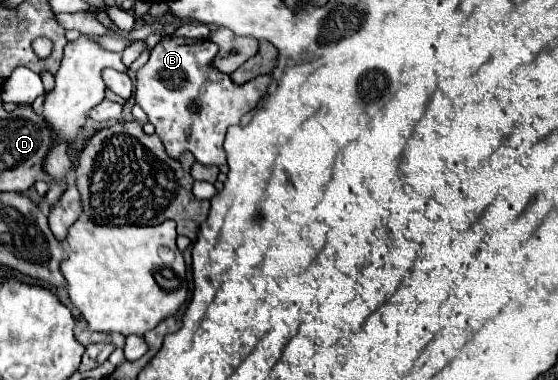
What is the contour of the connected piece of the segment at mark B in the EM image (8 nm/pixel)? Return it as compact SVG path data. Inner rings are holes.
M171 36L163 38L151 50L149 62L137 70L135 102L145 110L149 122L155 126L155 134L161 138L171 158L177 158L181 152L189 150L201 164L225 164L223 140L227 126L239 124L239 118L257 106L271 82L269 76L261 76L243 86L235 86L229 76L209 68L215 54L217 46L209 40ZM191 102L199 106L197 114L189 110Z

